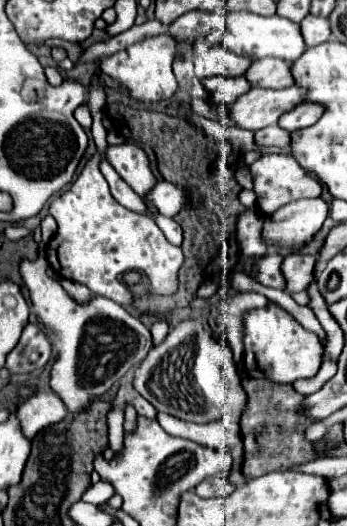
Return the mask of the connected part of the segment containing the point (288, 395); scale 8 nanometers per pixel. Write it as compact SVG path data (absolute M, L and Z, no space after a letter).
M244 377L242 387L248 393L248 411L240 423L242 439L244 439L244 467L242 473L248 479L256 479L270 471L284 471L290 465L300 465L314 459L312 443L304 441L304 429L308 421L296 417L300 399L292 385L276 385L268 379L252 379Z

